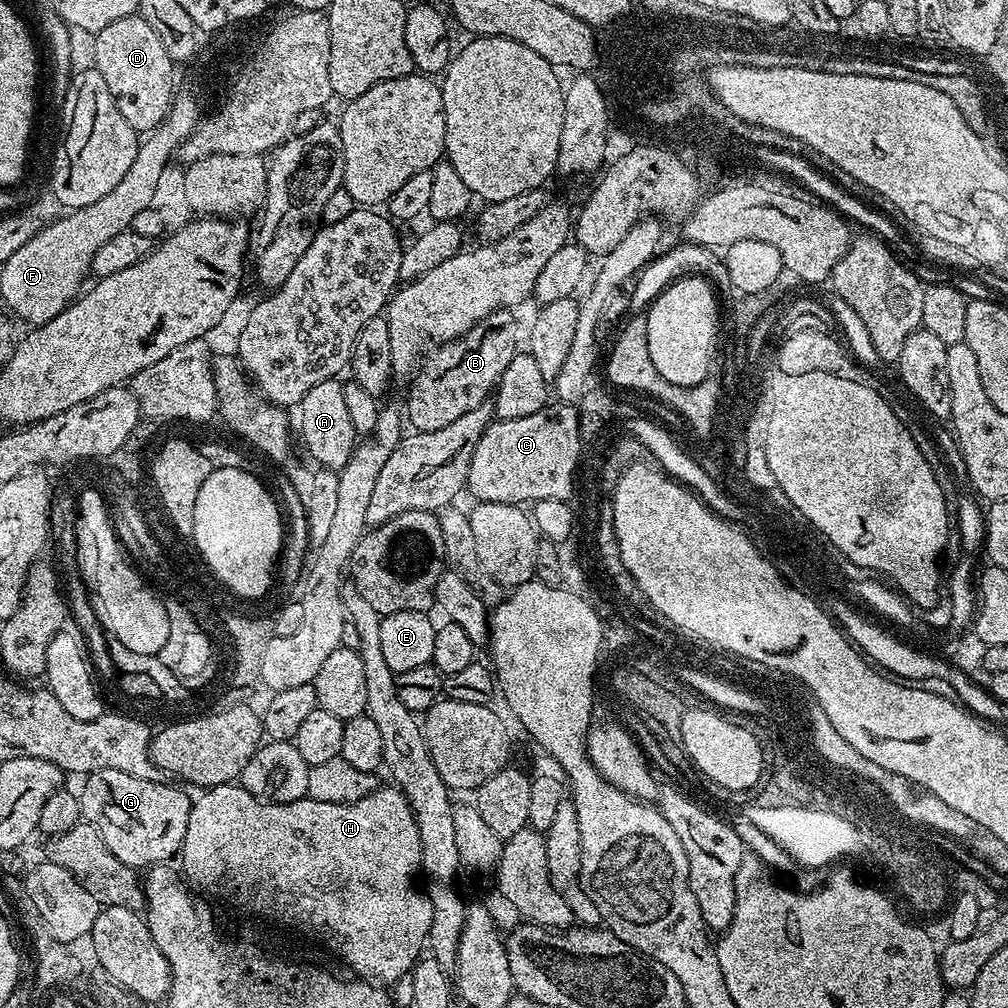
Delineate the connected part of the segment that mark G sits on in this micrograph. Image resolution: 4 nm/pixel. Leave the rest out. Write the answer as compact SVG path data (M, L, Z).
M98 770L89 772L83 777L84 789L79 789L81 817L98 834L102 834L102 842L110 846L110 854L118 858L126 866L137 870L147 870L154 864L162 864L179 853L180 844L186 838L186 822L190 822L190 810L193 797L187 796L180 788L172 784L164 784L160 780L134 778L134 774L122 774L122 770Z

